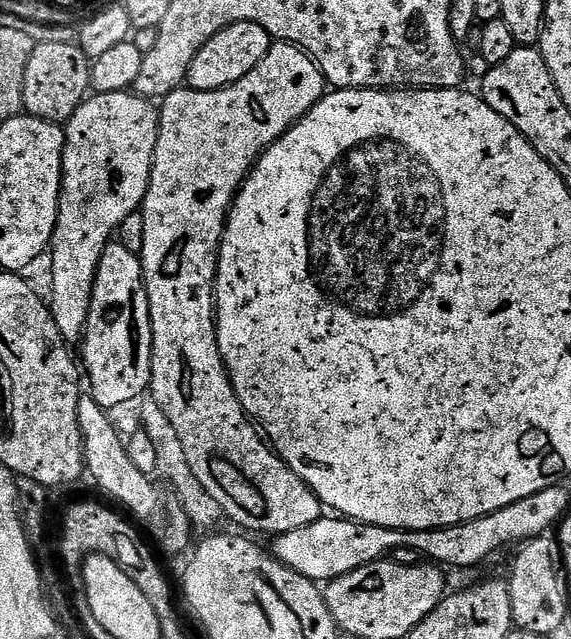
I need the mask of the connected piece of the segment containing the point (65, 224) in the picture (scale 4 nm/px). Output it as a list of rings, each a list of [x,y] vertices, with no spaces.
[[[129,90],[108,92],[104,94],[91,94],[76,109],[76,113],[65,124],[66,144],[62,146],[62,192],[58,195],[58,220],[54,226],[54,238],[50,240],[48,256],[50,255],[50,299],[48,306],[50,315],[54,319],[54,324],[63,340],[67,344],[77,344],[81,340],[86,328],[86,317],[90,308],[90,294],[94,288],[94,274],[98,268],[98,258],[94,256],[94,250],[102,249],[106,246],[110,235],[130,214],[137,212],[142,206],[142,201],[146,197],[146,190],[150,184],[150,167],[154,164],[154,146],[158,136],[158,117],[153,107],[141,95],[131,93]]]

